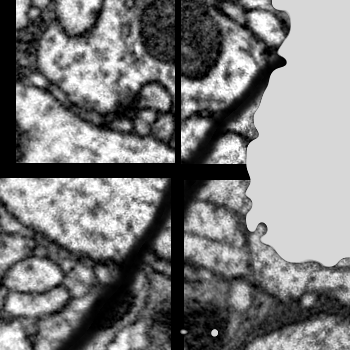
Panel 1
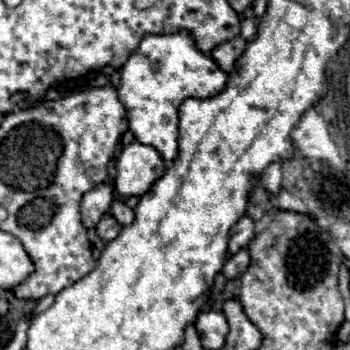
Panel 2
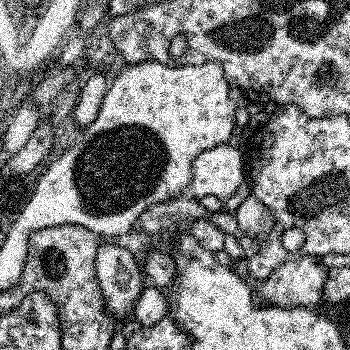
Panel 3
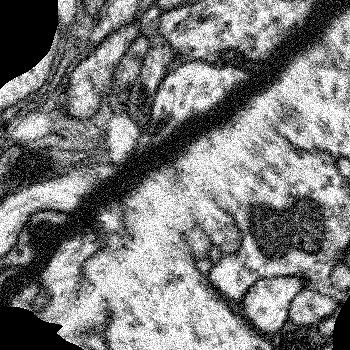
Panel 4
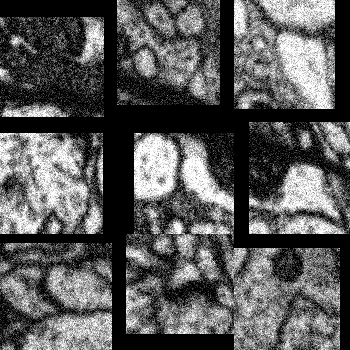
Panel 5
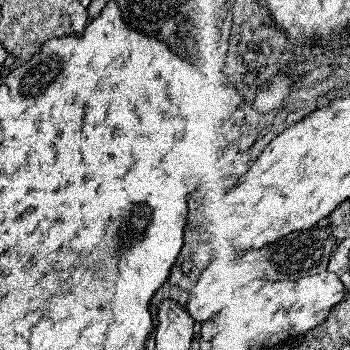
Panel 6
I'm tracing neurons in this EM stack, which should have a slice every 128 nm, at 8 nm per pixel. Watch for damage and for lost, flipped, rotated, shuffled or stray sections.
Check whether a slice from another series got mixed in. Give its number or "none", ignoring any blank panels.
6

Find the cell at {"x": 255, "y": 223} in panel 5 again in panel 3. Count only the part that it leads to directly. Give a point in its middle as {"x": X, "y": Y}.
{"x": 119, "y": 278}

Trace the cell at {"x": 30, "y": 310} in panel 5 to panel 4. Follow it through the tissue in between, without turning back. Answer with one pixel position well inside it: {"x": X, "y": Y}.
{"x": 306, "y": 308}

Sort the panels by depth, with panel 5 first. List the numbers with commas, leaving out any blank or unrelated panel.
5, 3, 4, 2, 1

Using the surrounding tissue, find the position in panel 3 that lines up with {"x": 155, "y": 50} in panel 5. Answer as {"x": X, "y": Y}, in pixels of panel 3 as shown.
{"x": 167, "y": 31}

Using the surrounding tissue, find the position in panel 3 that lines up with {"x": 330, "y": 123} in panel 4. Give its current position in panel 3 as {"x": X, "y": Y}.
{"x": 344, "y": 91}

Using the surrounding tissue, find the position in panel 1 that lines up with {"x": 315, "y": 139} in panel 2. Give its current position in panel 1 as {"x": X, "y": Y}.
{"x": 245, "y": 297}

